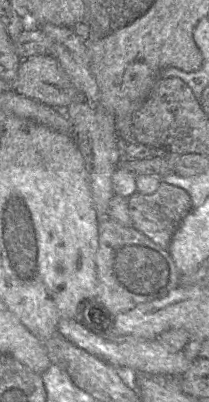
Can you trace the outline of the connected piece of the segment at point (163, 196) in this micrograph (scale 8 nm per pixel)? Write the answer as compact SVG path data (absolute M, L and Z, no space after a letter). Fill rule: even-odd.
M163 181L153 194L136 192L126 199L132 226L165 250L169 250L173 235L193 209L191 197L184 189Z

